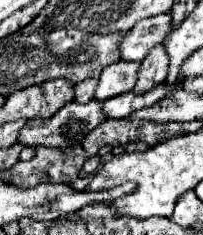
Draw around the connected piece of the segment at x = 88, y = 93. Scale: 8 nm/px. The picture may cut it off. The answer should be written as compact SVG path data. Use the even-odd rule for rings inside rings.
M86 79L86 81L80 81L74 85L74 91L76 91L76 101L78 103L88 103L94 99L94 91L96 91L96 85L98 85L98 79Z

